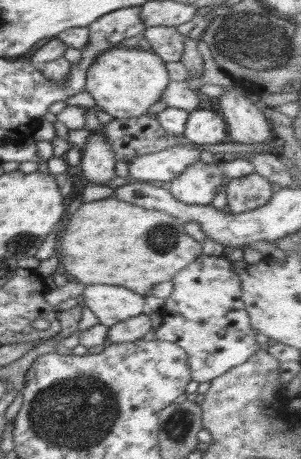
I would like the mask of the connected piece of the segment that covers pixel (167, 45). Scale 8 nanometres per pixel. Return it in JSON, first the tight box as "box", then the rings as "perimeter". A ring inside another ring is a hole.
{"box":[142,26,184,62],"perimeter":[[[146,26],[142,35],[149,40],[153,52],[164,62],[181,60],[184,54],[184,35],[177,31],[176,27]]]}

